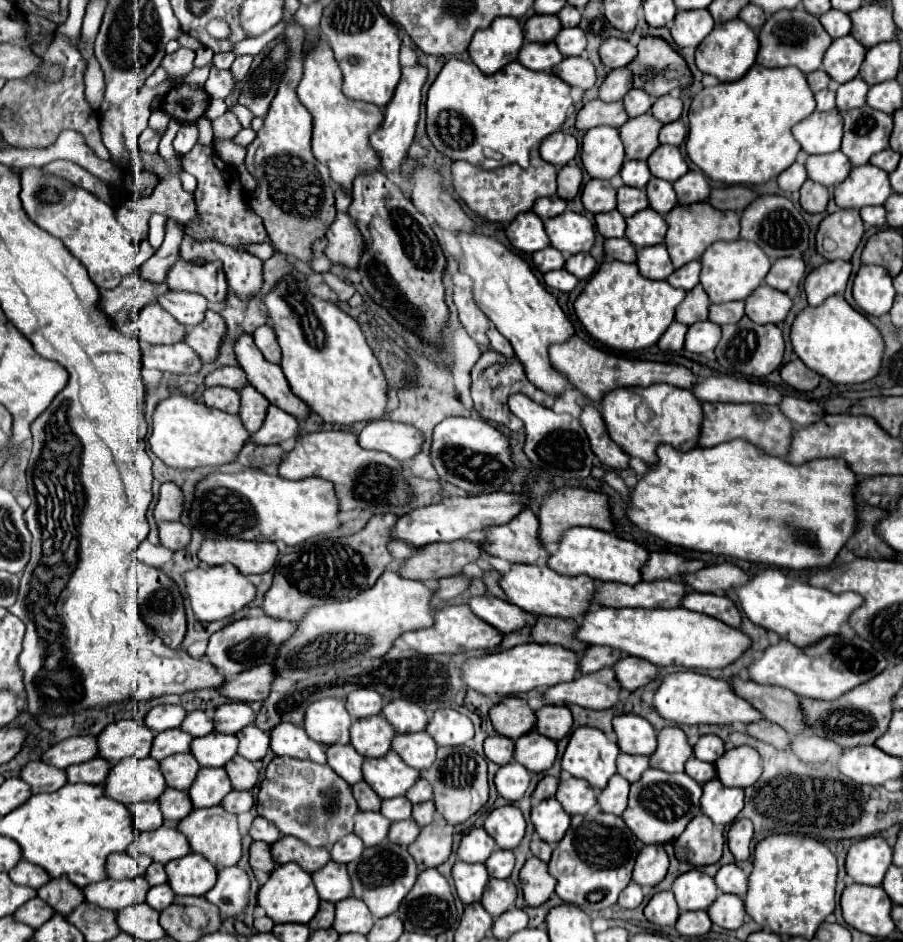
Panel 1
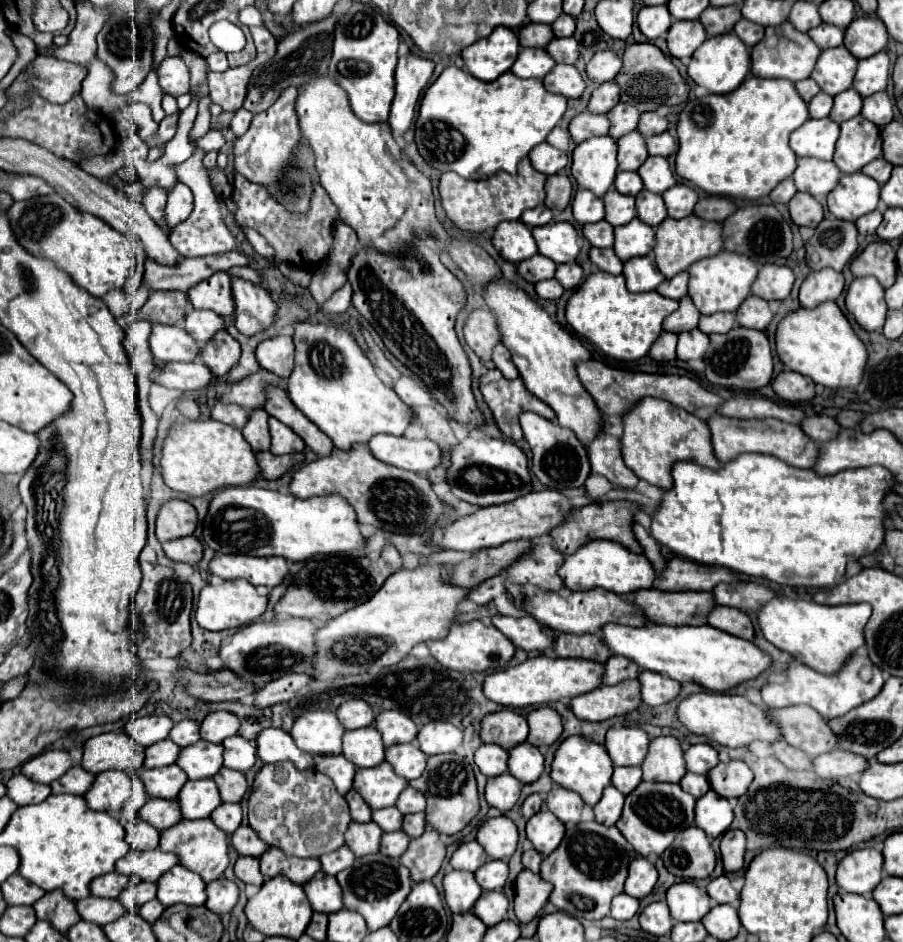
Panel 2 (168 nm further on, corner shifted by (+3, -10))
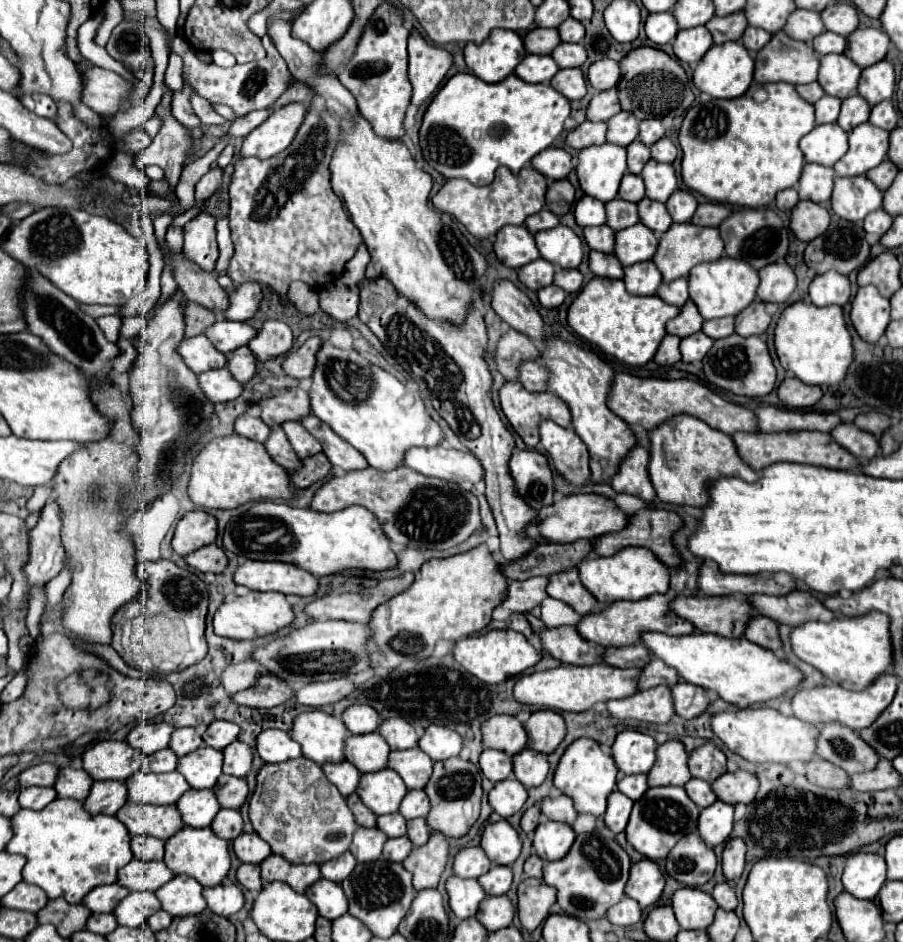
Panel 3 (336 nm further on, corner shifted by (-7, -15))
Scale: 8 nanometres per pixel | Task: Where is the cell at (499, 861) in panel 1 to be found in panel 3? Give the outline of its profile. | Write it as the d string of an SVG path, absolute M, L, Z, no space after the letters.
M492 865L492 869L484 873L478 881L486 891L486 895L504 895L512 885L512 869L502 865Z

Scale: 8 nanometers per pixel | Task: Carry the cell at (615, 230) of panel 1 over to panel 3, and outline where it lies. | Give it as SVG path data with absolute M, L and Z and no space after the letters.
M608 225L600 227L586 227L584 229L584 239L590 249L602 251L602 253L614 253L616 245L616 233Z

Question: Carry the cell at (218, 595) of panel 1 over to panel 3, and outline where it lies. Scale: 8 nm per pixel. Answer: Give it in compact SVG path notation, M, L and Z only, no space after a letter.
M250 591L246 597L234 597L232 601L222 603L214 613L214 633L230 639L254 639L262 635L276 633L290 625L294 619L292 605L282 593L258 593Z

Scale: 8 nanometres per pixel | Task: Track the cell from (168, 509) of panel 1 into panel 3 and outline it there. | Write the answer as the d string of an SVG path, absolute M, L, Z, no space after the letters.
M190 511L176 525L172 549L184 557L190 551L210 545L216 539L216 535L218 535L218 525L212 515L208 515L206 511Z

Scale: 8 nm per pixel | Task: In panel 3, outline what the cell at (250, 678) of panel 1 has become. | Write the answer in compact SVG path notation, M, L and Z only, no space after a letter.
M330 679L326 683L310 683L294 691L294 701L300 705L328 705L348 697L354 691L354 685L348 679Z

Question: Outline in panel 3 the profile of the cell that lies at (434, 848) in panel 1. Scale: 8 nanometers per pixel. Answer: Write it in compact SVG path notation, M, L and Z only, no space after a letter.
M434 833L426 845L412 849L412 853L404 861L404 867L414 875L416 891L438 885L448 863L448 853L448 837L442 833Z

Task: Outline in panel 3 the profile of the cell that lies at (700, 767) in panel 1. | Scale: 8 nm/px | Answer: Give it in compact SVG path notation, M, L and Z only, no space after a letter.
M690 779L690 781L684 785L684 789L686 789L688 797L690 797L700 809L704 809L704 807L708 807L708 805L712 805L712 803L716 801L716 795L714 795L714 791L712 791L712 787L710 787L708 781Z

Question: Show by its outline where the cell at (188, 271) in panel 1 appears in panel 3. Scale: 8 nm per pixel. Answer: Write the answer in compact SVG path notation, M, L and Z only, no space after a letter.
M242 283L228 293L228 299L230 299L230 305L226 311L222 311L222 315L228 321L248 321L258 309L262 291L258 283Z

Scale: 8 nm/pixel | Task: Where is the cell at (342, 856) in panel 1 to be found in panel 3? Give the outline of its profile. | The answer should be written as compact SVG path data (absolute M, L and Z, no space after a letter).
M348 851L348 853L320 865L320 871L322 871L322 877L326 877L330 881L336 881L336 883L342 883L342 879L346 879L350 875L350 871L354 871L356 865L358 865L356 857Z

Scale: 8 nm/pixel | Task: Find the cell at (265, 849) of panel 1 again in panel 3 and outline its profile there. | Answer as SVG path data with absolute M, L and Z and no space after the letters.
M240 865L236 873L238 881L250 889L250 891L260 891L262 889L262 879L260 879L260 865Z

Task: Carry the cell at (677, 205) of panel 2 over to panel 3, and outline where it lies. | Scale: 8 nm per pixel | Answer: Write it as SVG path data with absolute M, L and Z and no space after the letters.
M678 189L670 195L670 199L666 201L666 207L668 207L674 223L688 223L688 219L698 209L698 201L690 191Z

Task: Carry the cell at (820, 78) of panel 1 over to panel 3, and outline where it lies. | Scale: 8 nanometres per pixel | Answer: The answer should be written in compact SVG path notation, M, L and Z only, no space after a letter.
M818 83L798 85L798 87L796 87L796 91L798 91L798 93L800 93L800 97L802 97L802 99L806 99L808 103L816 103L816 101L824 95L824 91L822 91L822 87L820 87Z

